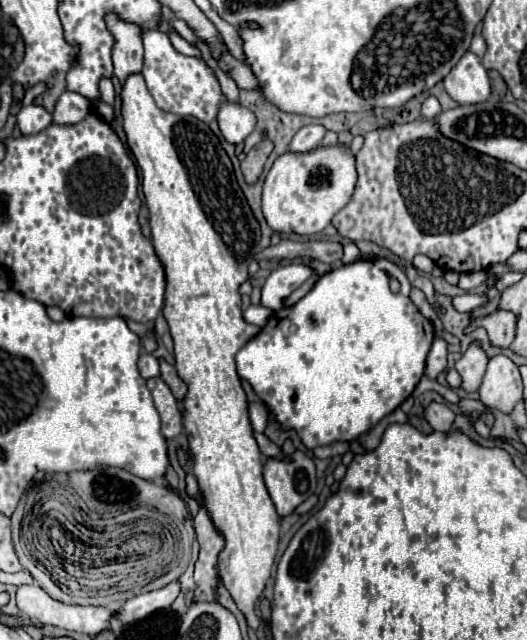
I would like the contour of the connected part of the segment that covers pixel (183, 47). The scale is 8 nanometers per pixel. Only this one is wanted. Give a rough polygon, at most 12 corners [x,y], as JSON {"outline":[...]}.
{"outline":[[176,32],[170,34],[172,46],[186,56],[200,58],[202,52]]}

